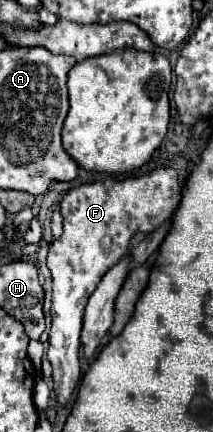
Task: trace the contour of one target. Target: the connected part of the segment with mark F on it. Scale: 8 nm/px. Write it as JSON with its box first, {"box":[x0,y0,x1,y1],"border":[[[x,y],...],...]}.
{"box":[46,167,182,405],"border":[[[160,167],[140,177],[106,177],[94,183],[82,183],[78,187],[72,187],[64,195],[60,203],[60,213],[64,217],[64,233],[60,239],[56,239],[50,245],[46,257],[46,265],[52,273],[52,309],[50,309],[52,327],[50,327],[50,345],[46,355],[54,369],[54,393],[62,405],[66,405],[80,379],[80,363],[78,363],[80,329],[82,329],[82,315],[88,297],[94,293],[102,275],[128,253],[132,235],[136,231],[150,233],[156,227],[160,227],[178,207],[180,195],[182,195],[182,187],[178,183],[178,173],[172,167]]]}

